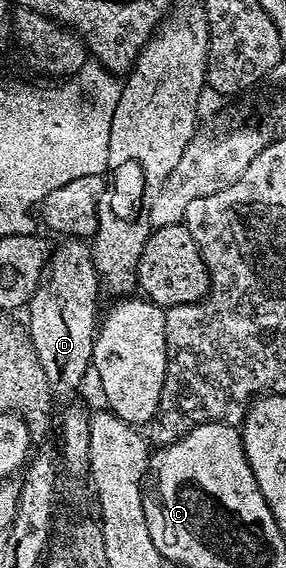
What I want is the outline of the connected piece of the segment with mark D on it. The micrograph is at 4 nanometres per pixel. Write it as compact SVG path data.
M69 238L52 251L49 264L36 292L29 297L27 329L37 353L39 364L47 376L53 401L65 404L81 386L85 373L93 365L93 342L97 338L99 310L97 293L102 293L101 279L93 263L93 251L88 241Z

